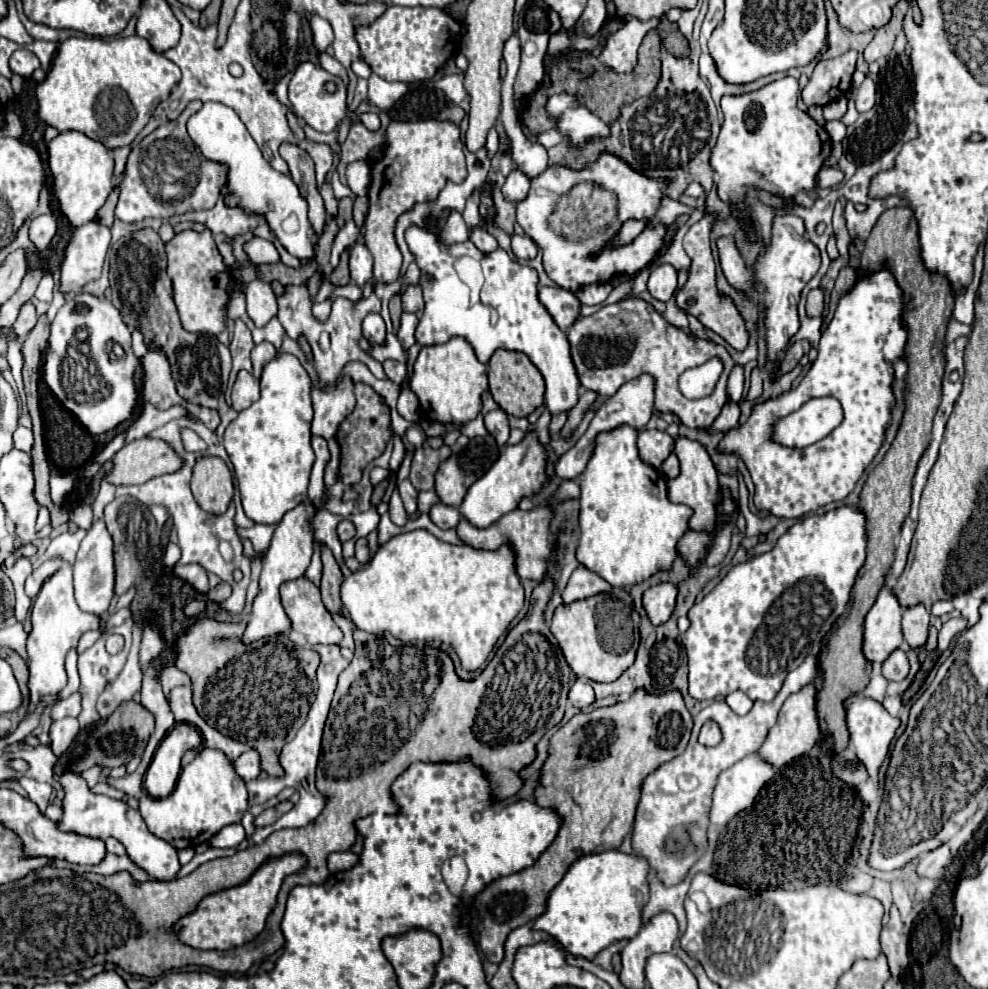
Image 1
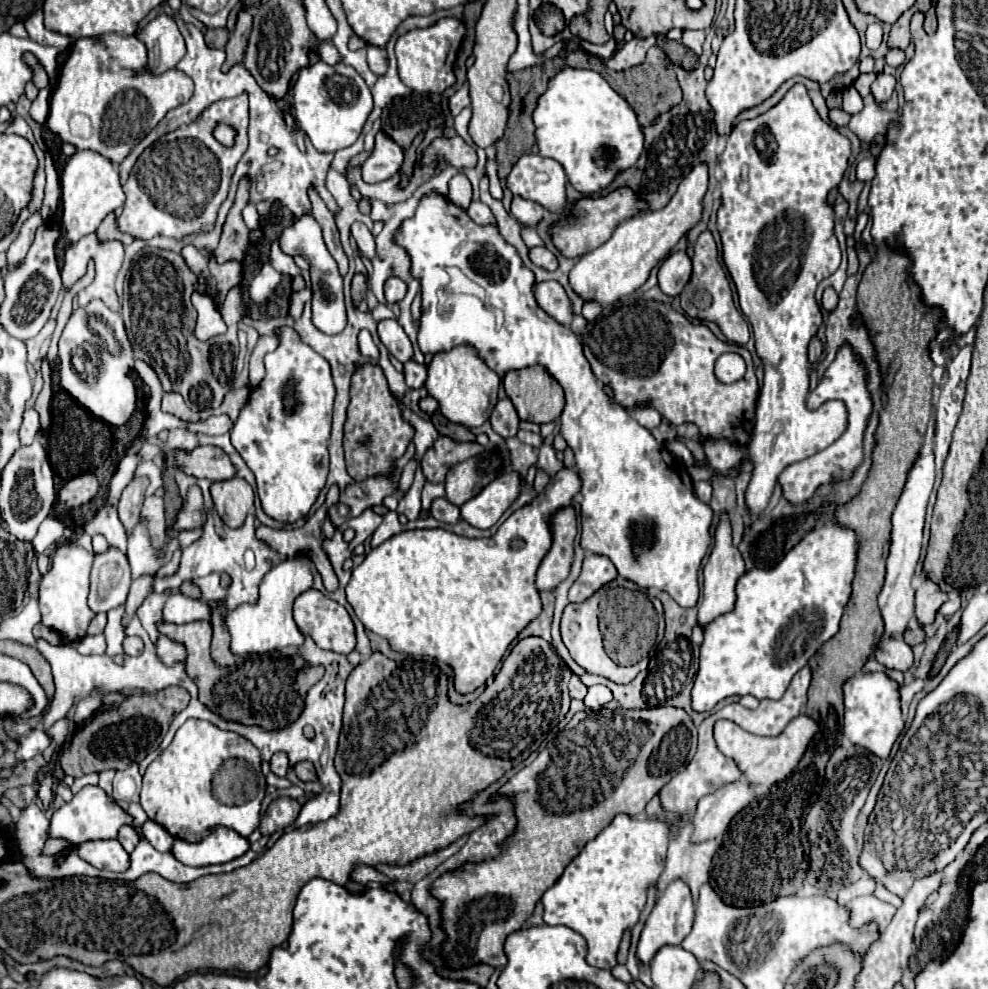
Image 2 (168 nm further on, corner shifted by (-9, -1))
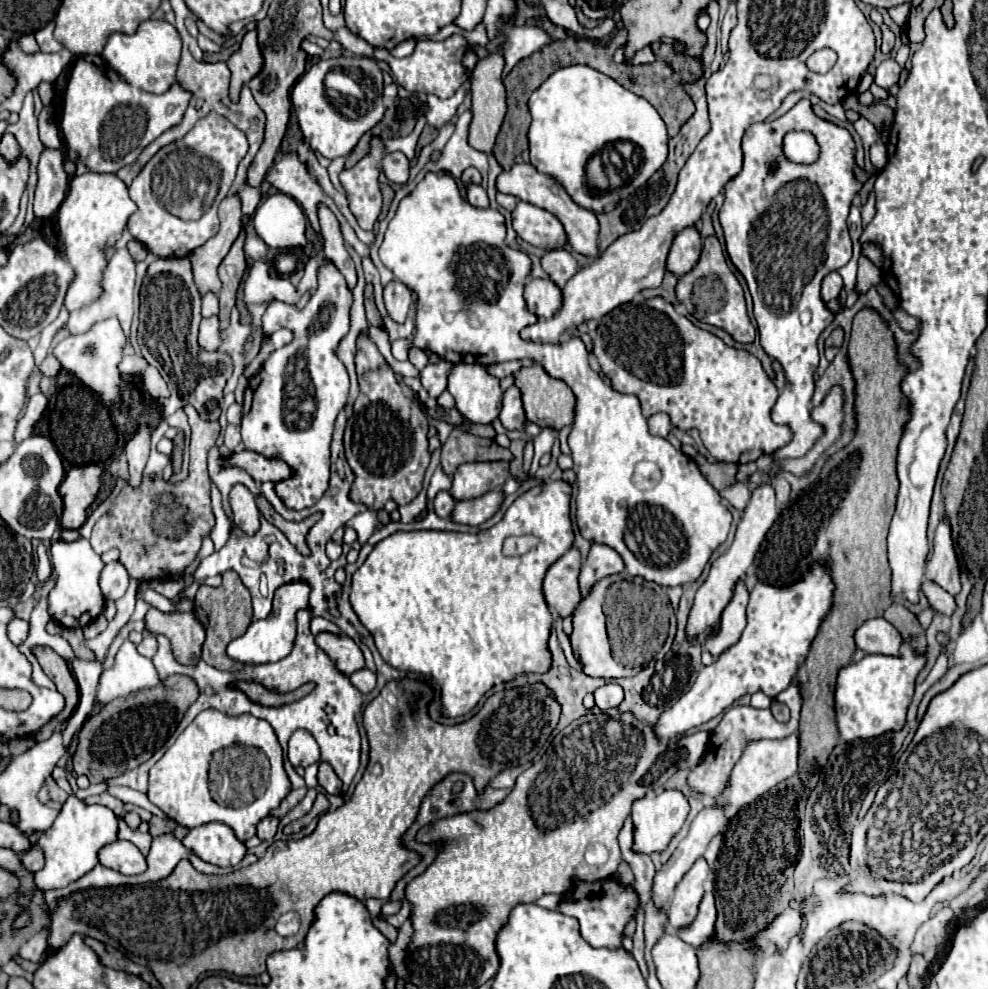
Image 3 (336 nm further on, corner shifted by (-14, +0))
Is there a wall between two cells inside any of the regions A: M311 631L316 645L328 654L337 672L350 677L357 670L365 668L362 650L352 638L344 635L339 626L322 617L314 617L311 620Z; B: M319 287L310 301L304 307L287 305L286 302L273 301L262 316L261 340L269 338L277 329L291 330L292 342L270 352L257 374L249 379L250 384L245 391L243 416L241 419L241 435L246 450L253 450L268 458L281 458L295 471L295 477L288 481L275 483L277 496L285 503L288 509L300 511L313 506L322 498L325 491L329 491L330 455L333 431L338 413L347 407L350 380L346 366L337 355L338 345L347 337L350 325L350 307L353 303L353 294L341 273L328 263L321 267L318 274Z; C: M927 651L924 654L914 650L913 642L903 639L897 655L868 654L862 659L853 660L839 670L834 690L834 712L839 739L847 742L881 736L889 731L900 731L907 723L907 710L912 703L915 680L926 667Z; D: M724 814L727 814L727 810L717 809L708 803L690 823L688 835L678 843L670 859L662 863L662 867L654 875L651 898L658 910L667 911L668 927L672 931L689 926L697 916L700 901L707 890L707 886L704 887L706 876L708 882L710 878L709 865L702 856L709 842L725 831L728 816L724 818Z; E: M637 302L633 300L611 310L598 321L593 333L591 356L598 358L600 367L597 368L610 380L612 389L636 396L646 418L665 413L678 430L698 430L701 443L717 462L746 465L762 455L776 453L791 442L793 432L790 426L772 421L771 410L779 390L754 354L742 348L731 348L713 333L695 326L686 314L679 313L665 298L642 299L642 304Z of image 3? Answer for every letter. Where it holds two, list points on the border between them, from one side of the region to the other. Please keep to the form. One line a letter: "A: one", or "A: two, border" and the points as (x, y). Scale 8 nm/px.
A: two, border (343, 635), (320, 632), (315, 637)
B: one
C: one
D: two, border (701, 857), (677, 882), (672, 892), (668, 910)
E: one

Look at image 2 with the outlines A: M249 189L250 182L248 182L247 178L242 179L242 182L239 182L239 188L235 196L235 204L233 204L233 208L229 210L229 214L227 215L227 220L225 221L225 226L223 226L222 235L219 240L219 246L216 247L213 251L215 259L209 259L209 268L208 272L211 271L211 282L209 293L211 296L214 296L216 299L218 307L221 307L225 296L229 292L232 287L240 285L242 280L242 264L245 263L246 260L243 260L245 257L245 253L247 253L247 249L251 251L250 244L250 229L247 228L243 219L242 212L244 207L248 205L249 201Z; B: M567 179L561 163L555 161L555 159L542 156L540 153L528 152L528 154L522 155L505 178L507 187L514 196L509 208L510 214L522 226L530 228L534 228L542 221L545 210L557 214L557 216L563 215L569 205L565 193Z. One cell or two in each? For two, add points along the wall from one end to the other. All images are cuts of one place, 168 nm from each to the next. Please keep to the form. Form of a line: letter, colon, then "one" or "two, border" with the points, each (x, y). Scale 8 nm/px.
A: two, border (215, 257), (218, 262), (235, 260), (242, 263)
B: two, border (514, 196), (519, 194), (530, 200), (535, 200), (546, 209)

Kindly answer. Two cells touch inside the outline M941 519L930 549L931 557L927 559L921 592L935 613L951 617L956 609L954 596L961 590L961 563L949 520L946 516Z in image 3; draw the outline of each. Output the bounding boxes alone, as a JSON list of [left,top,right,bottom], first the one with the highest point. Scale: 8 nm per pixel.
[[925,516,961,597],[921,579,956,616]]

